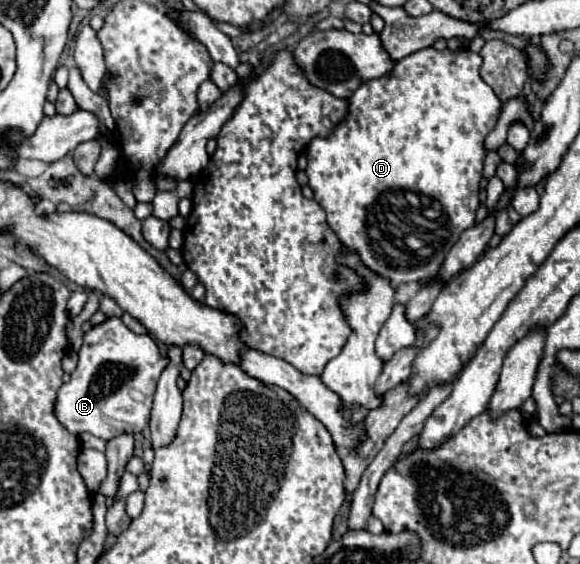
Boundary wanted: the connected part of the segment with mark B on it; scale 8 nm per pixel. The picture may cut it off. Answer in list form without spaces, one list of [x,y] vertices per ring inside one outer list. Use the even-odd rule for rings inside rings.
[[[107,318],[103,324],[93,326],[83,336],[77,368],[71,374],[71,380],[67,384],[63,384],[57,394],[55,414],[57,414],[59,422],[71,434],[89,432],[103,440],[111,440],[121,434],[131,434],[131,436],[139,434],[145,430],[145,426],[149,422],[155,386],[157,386],[161,372],[167,368],[167,364],[169,364],[169,358],[165,354],[161,354],[159,346],[155,344],[155,340],[149,334],[135,334],[121,322],[121,318]]]

